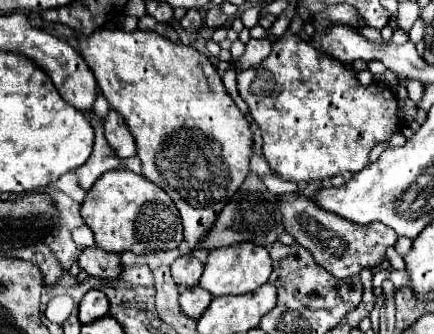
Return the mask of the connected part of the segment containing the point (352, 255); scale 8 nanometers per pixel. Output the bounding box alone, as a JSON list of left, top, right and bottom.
[279,195,397,279]

